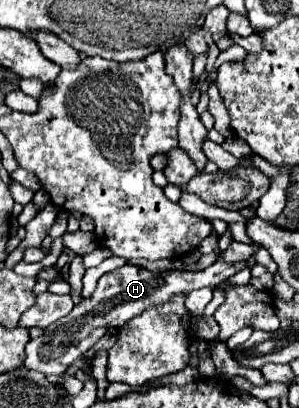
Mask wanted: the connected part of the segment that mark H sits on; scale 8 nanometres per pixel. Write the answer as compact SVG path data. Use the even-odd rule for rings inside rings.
M247 260L241 262L215 262L209 268L201 272L191 272L191 270L163 270L163 272L151 272L147 268L135 266L135 264L125 264L113 272L107 272L99 278L99 284L95 288L95 294L91 298L83 298L67 316L61 320L53 322L51 326L45 328L45 334L39 338L33 338L27 348L25 348L25 366L29 370L43 372L45 376L55 376L59 378L73 360L83 356L89 348L95 346L95 342L107 334L107 328L121 328L127 324L133 316L139 316L151 306L159 306L169 302L173 294L189 294L197 288L203 286L217 286L219 282L231 278L239 270L249 268Z

